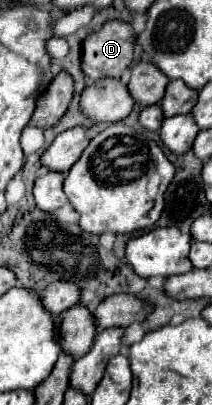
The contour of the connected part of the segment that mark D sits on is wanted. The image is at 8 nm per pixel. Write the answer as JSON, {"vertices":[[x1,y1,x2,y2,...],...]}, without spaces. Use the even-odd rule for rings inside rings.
{"vertices":[[110,20,84,40,82,70,90,82,120,78,134,60,136,32,124,20]]}

